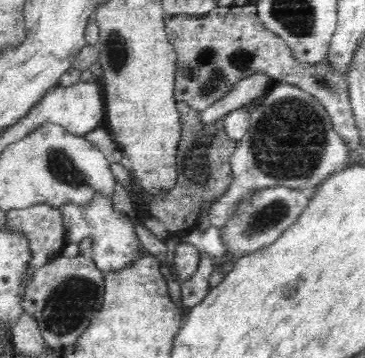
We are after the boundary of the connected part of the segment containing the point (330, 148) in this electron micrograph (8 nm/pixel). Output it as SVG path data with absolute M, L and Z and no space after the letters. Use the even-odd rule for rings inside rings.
M278 81L262 103L251 113L248 132L237 142L230 166L233 182L217 196L208 211L210 226L222 229L237 202L251 189L282 185L291 189L317 187L341 164L346 165L349 150L334 130L328 111L308 92Z

